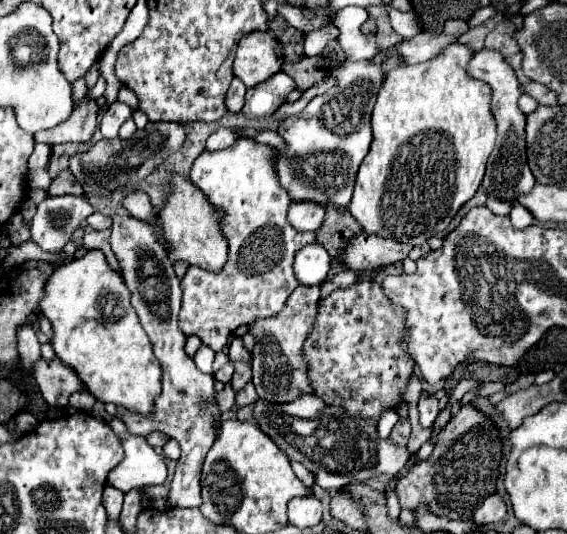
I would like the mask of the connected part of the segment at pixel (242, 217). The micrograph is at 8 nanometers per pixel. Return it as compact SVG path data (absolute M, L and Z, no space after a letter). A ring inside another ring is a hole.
M237 138L231 148L203 152L191 168L191 182L205 194L211 206L221 214L221 234L227 238L229 256L221 272L207 272L199 266L189 266L185 276L181 278L183 288L183 306L179 312L179 330L185 336L197 336L205 346L219 352L225 344L229 344L235 330L243 324L251 324L259 318L275 316L277 306L285 306L287 294L291 294L299 280L293 272L295 254L305 246L315 242L313 232L297 232L287 222L287 210L291 200L287 198L287 190L279 186L277 174L273 170L275 150L267 144L257 144L247 138Z

